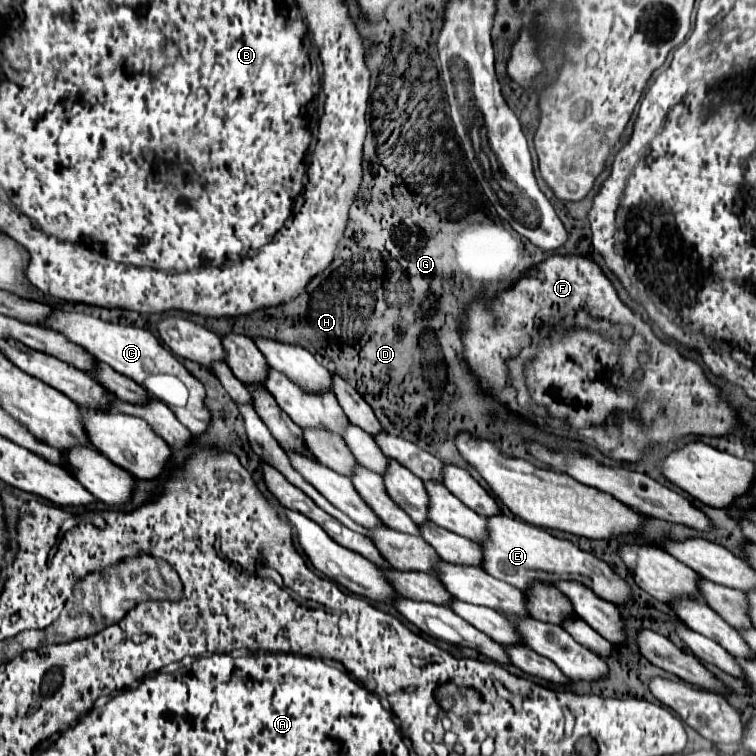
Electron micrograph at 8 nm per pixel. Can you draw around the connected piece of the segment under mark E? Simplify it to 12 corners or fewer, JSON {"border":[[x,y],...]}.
{"border":[[507,515],[485,521],[481,567],[523,591],[573,579],[631,599],[605,561]]}

